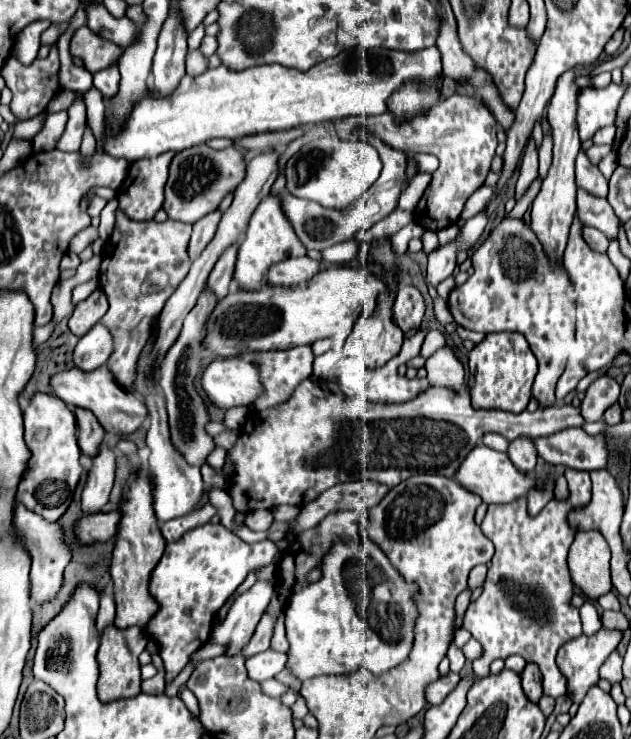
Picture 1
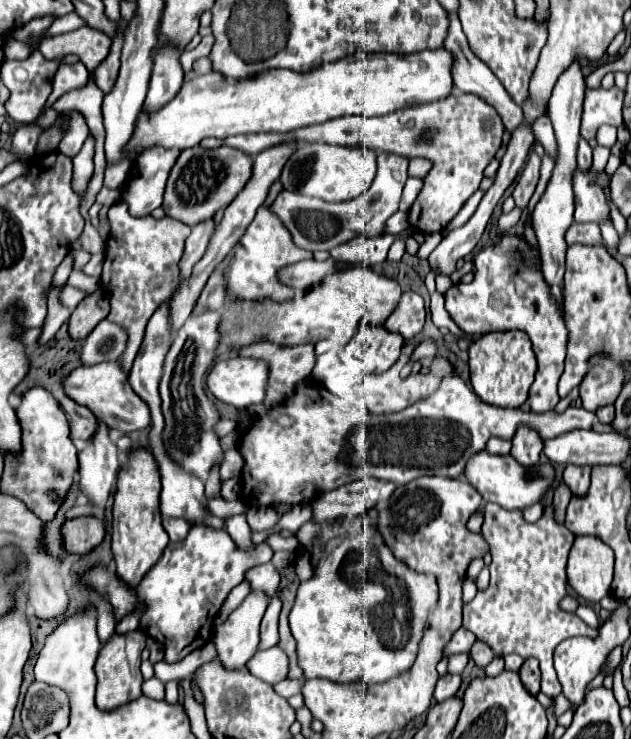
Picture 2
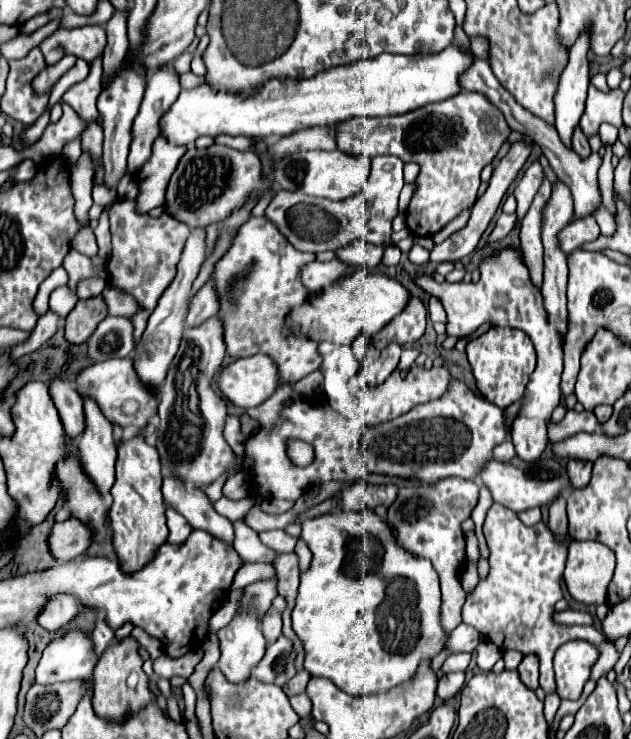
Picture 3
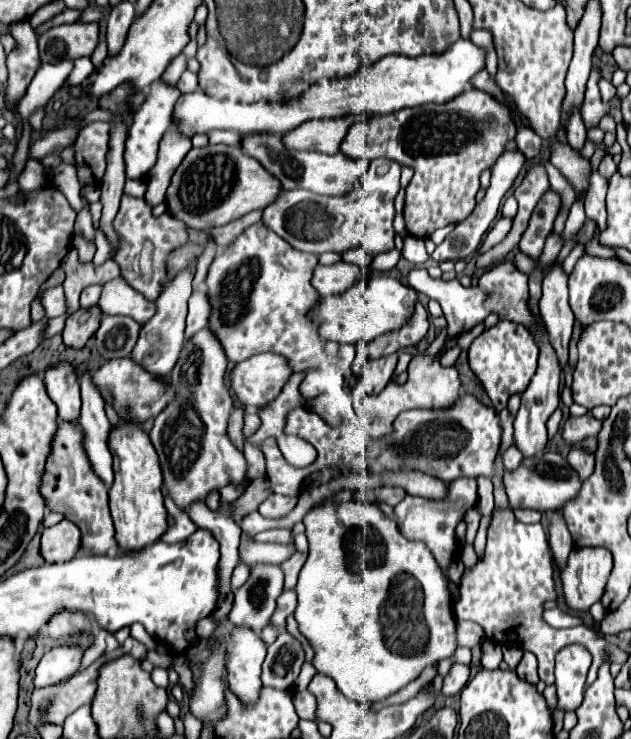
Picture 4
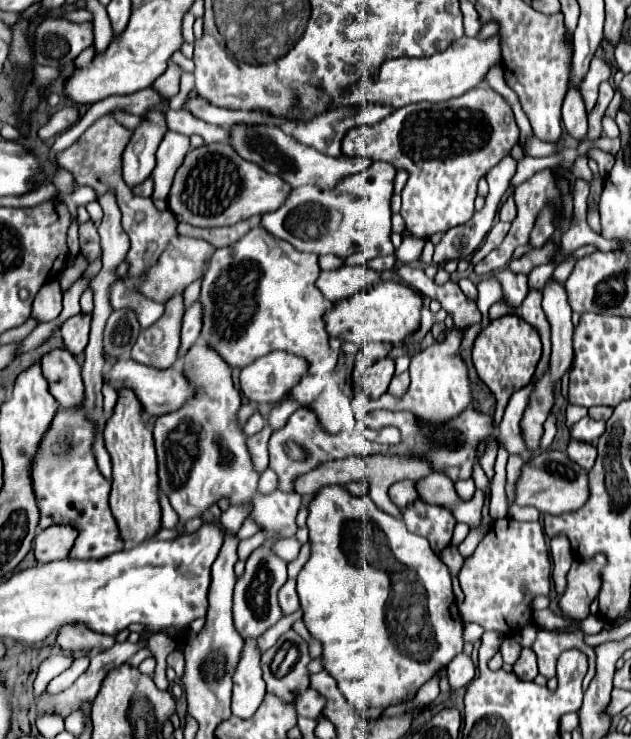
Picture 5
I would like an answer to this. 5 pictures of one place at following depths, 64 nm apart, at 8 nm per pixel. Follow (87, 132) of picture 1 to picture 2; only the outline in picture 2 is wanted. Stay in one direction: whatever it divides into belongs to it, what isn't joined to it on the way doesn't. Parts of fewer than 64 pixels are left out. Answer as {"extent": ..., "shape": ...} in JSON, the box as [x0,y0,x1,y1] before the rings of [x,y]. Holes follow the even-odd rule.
{"extent":[74,136,94,196],"shape":[[[88,136],[82,150],[74,156],[74,188],[80,192],[80,196],[86,192],[86,186],[94,172],[94,138]]]}

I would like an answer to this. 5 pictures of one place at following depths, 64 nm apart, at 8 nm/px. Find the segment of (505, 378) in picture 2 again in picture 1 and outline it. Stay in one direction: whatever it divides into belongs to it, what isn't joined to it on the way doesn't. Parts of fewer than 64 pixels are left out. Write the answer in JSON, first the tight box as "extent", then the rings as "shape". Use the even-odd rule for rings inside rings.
{"extent":[468,332,538,414],"shape":[[[518,332],[488,334],[468,354],[468,366],[470,366],[468,388],[470,388],[470,400],[474,408],[480,410],[494,408],[494,410],[504,410],[514,414],[526,410],[532,396],[530,390],[532,390],[534,376],[538,372],[538,364],[522,334]]]}

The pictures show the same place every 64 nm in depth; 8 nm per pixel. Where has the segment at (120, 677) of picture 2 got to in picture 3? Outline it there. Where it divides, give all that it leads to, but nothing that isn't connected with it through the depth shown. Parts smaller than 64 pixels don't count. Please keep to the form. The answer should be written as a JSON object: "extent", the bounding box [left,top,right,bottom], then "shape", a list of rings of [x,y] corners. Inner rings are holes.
{"extent":[94,636,154,722],"shape":[[[128,636],[112,648],[106,648],[100,656],[94,668],[94,712],[98,716],[122,722],[126,714],[136,714],[140,708],[154,700],[148,688],[148,676],[142,672],[142,658],[138,654],[138,648],[140,644],[132,636]],[[132,672],[136,672],[136,686],[132,686],[128,680]]]}

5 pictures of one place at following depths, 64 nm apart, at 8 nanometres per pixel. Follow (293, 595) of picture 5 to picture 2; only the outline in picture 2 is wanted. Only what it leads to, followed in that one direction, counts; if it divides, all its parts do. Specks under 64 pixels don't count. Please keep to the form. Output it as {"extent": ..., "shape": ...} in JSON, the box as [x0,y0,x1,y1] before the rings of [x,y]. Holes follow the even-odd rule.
{"extent":[260,596,282,650],"shape":[[[278,596],[270,600],[270,606],[262,618],[260,624],[260,650],[266,650],[278,642],[278,614],[280,614],[282,602]]]}

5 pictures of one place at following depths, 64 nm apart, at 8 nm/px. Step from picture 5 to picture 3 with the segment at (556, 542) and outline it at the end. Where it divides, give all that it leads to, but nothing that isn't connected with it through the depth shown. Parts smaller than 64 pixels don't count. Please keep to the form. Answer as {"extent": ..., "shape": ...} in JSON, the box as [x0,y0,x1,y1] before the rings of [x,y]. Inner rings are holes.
{"extent":[548,494,568,536],"shape":[[[560,494],[560,498],[556,502],[552,502],[548,526],[552,528],[552,532],[556,536],[564,536],[566,530],[568,530],[568,522],[566,522],[566,498],[564,498],[564,494]]]}

